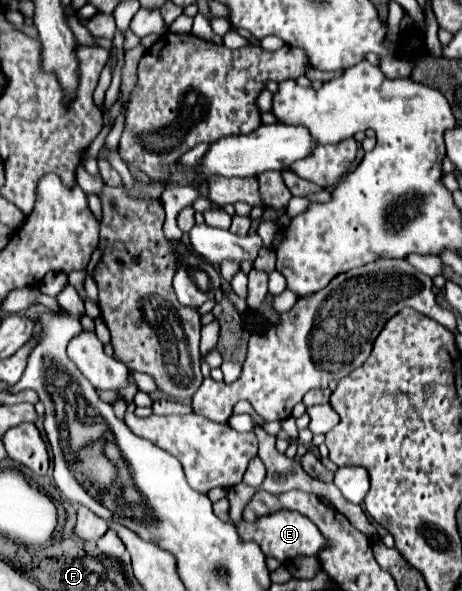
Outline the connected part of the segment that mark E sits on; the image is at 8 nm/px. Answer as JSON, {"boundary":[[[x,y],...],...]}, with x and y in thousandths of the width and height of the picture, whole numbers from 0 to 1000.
{"boundary":[[[597,863],[589,870],[576,870],[567,876],[550,880],[550,883],[537,883],[524,876],[506,890],[511,890],[519,914],[554,917],[563,924],[563,931],[571,934],[571,941],[602,944],[606,951],[623,951],[645,941],[688,941],[701,927],[714,924],[706,907],[688,897],[688,890],[671,876],[662,876],[636,863]]]}

